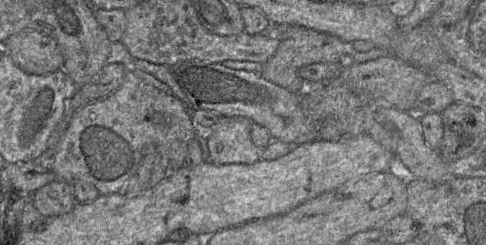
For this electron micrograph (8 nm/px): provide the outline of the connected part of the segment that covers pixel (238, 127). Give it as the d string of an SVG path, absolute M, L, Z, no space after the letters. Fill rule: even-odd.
M221 117L208 131L207 146L210 162L215 165L253 164L261 159L261 150L250 137L252 121L246 117Z

